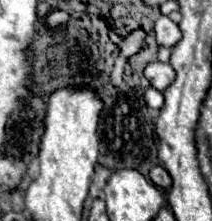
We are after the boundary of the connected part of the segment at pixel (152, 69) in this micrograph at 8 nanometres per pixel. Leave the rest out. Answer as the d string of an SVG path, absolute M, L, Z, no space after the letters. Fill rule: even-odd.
M155 61L155 63L149 63L145 67L145 77L149 79L149 83L159 89L159 91L165 91L173 81L175 81L175 71L171 65L167 63L161 63L161 61Z

